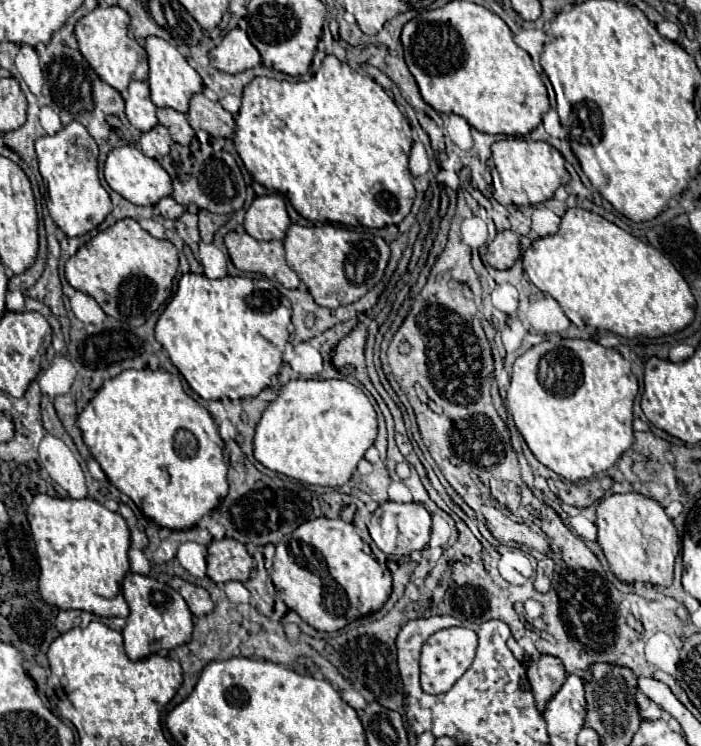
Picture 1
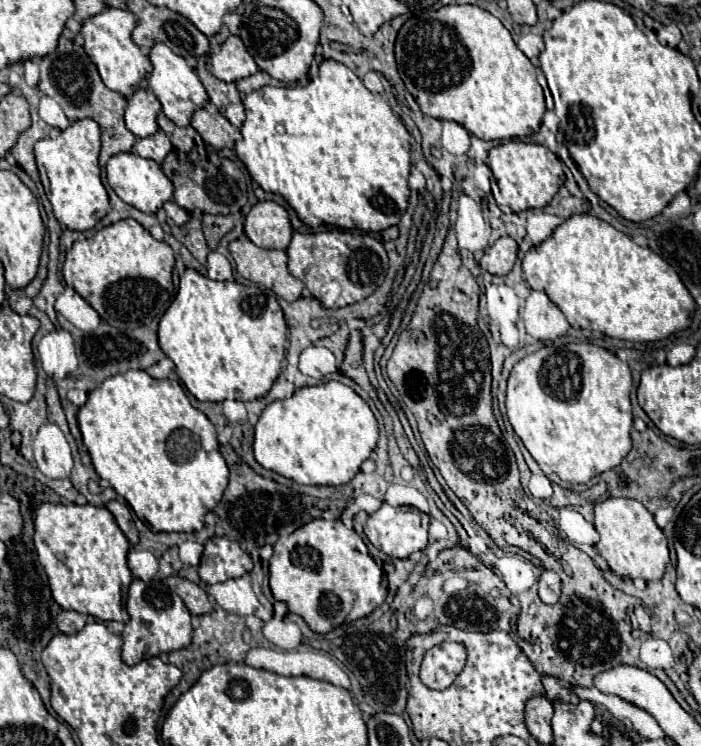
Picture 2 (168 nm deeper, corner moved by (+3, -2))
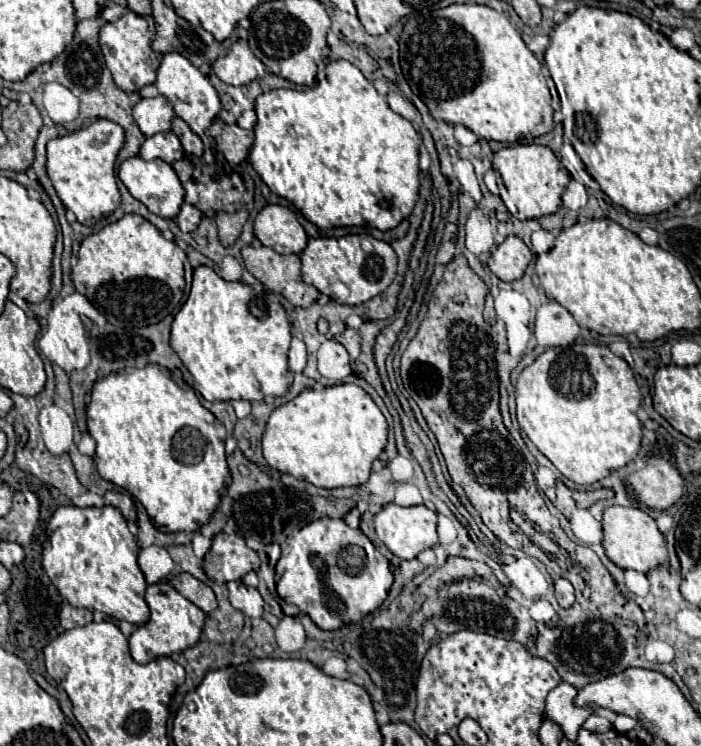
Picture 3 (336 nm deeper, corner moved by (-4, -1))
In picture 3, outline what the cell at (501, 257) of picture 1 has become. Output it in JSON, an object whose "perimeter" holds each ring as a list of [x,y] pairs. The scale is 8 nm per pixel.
{"perimeter":[[[511,235],[491,253],[487,265],[501,281],[515,281],[521,279],[531,257],[529,247],[519,237]]]}

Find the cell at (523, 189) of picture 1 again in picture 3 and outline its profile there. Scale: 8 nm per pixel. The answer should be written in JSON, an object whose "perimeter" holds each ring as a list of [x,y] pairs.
{"perimeter":[[[511,145],[499,149],[492,160],[499,174],[498,188],[507,211],[517,219],[535,219],[551,215],[561,207],[561,193],[571,181],[569,171],[559,163],[549,147],[543,145]]]}

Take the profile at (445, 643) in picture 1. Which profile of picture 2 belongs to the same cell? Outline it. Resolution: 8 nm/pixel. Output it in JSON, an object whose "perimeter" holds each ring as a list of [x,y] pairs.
{"perimeter":[[[444,642],[426,652],[420,678],[428,688],[444,690],[448,688],[466,664],[466,650],[462,644]]]}

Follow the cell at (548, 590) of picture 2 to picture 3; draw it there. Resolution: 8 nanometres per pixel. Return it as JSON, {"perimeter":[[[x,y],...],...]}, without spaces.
{"perimeter":[[[555,579],[553,587],[555,587],[555,599],[557,599],[557,603],[559,603],[563,609],[571,607],[573,601],[575,601],[573,585],[571,585],[567,579]]]}

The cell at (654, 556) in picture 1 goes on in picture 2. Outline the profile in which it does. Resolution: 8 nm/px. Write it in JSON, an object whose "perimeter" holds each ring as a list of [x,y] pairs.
{"perimeter":[[[608,498],[594,508],[594,528],[600,534],[596,544],[600,556],[618,576],[660,580],[668,564],[668,542],[664,532],[656,526],[654,516],[632,498]]]}

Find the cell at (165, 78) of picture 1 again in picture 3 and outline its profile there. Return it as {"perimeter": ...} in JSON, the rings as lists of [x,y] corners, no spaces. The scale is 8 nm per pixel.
{"perimeter":[[[169,51],[163,55],[161,67],[157,69],[155,87],[173,105],[175,115],[181,117],[197,135],[201,135],[205,129],[209,129],[209,125],[213,123],[213,119],[217,117],[217,113],[221,109],[219,95],[215,93],[215,87],[207,81],[207,77],[189,59],[185,59],[177,51]]]}

